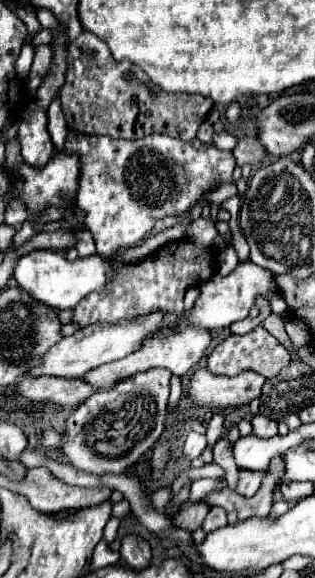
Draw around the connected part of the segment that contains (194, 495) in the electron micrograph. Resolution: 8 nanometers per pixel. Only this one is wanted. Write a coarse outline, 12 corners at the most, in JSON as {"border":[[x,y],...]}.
{"border":[[199,479],[189,487],[189,503],[199,503],[221,481]]}

